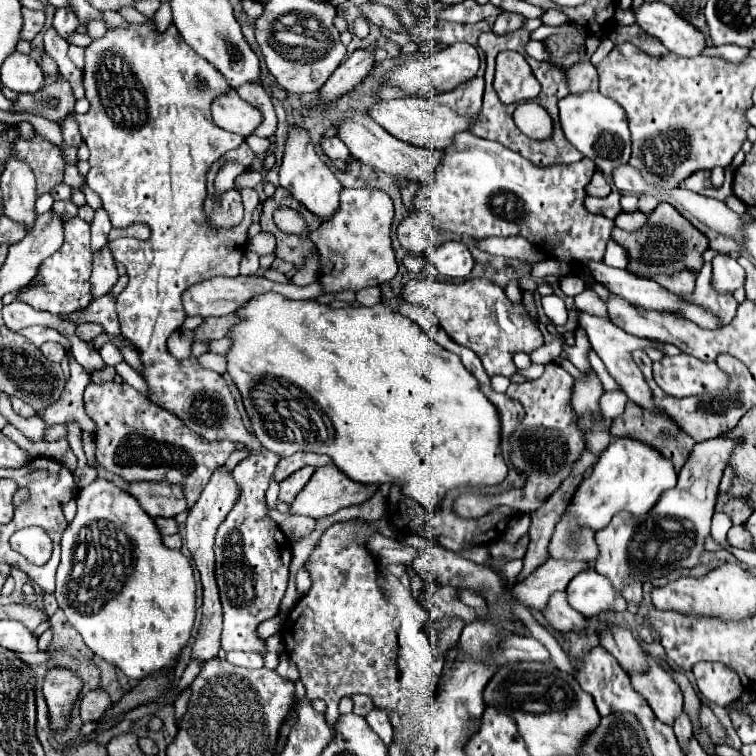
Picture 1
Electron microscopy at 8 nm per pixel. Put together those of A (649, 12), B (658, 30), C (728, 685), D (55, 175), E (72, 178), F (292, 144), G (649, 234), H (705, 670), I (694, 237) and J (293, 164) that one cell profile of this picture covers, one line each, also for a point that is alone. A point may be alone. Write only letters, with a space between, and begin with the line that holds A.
A B
C H
D
E
F J
G I

